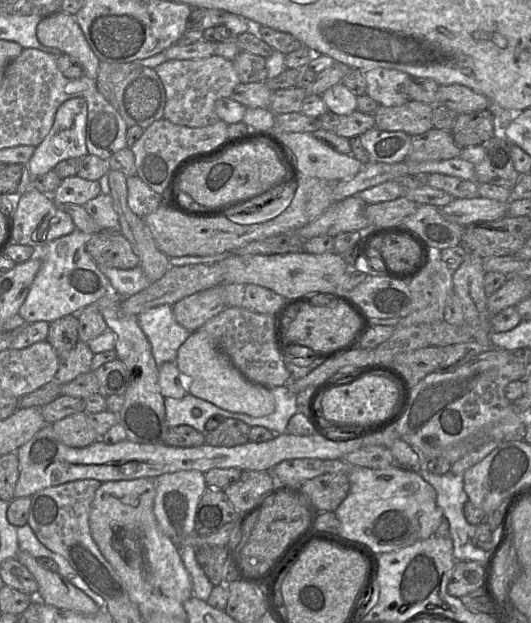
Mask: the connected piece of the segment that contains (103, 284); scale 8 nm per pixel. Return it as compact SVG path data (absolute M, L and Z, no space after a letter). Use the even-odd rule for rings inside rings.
M76 229L71 234L43 246L33 247L42 265L19 310L19 316L28 323L37 321L51 323L64 316L78 313L84 307L96 303L113 292L110 281L86 251L86 243L91 236L92 234Z

